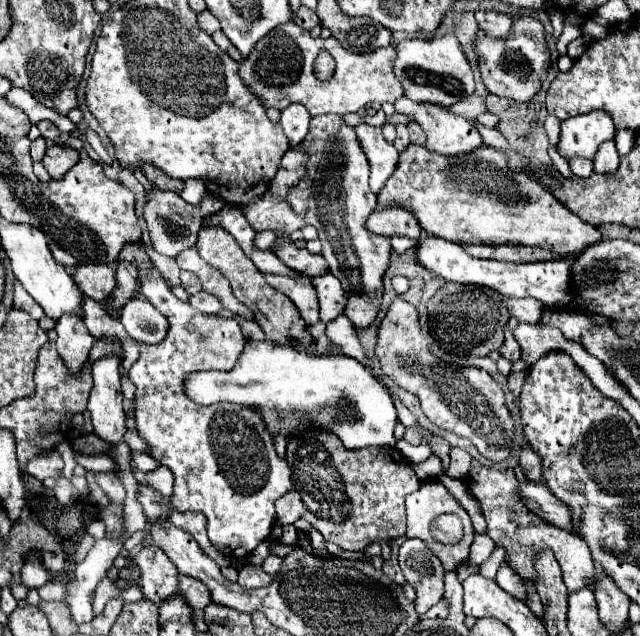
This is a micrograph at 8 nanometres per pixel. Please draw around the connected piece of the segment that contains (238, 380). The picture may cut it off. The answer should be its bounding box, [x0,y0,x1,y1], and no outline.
[185,340,395,450]

